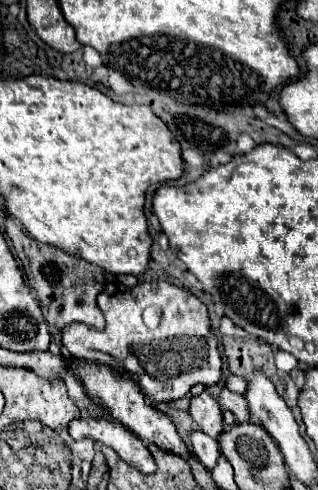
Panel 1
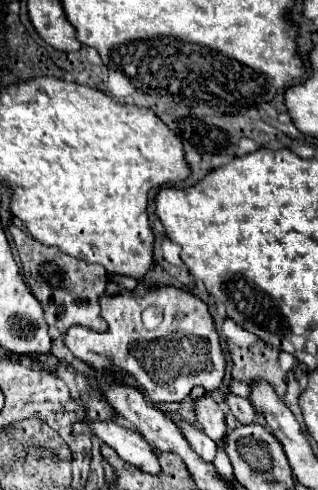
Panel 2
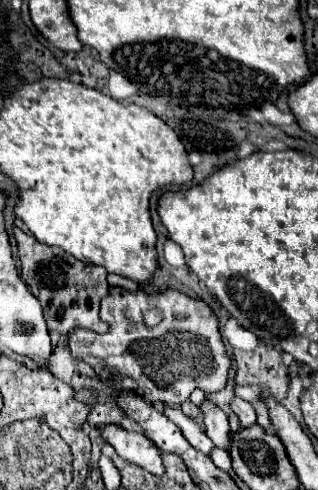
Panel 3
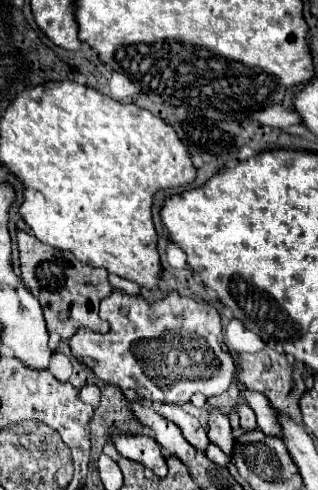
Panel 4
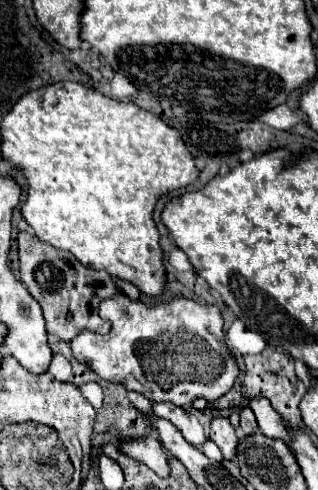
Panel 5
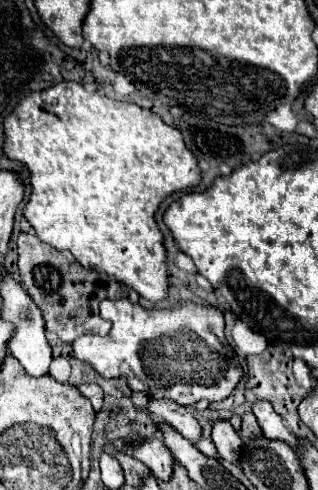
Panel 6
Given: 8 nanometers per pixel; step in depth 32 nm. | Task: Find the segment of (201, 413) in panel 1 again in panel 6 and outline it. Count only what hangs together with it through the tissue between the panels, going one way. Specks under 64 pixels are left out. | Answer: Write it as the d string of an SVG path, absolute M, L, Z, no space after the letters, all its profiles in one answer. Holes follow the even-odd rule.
M216 420L212 424L212 440L214 440L222 460L238 464L242 440L240 440L240 436L236 434L236 430L232 428L232 424L228 420Z

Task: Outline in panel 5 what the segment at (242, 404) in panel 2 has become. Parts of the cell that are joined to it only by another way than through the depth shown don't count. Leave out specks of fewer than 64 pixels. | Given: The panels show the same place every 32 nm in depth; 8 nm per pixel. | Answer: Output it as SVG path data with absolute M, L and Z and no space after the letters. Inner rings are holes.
M242 408L240 410L240 434L242 436L248 436L254 430L258 430L258 424L254 420L254 412L250 408Z

